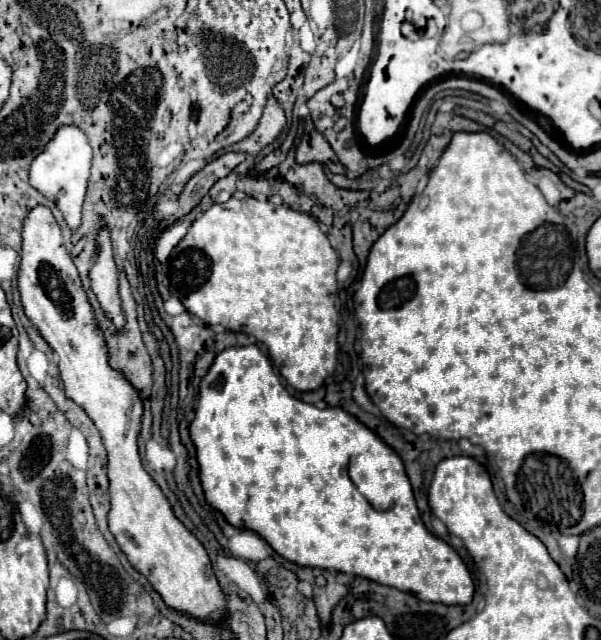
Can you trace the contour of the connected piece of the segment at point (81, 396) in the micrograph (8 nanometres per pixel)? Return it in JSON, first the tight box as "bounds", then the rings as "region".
{"bounds":[19,206,225,622],"region":[[[37,206],[23,222],[23,250],[19,268],[19,292],[27,318],[39,328],[59,360],[61,380],[67,396],[83,406],[99,428],[109,454],[109,530],[127,560],[151,582],[169,608],[197,620],[219,622],[225,612],[225,596],[213,574],[203,544],[175,516],[167,496],[145,472],[139,456],[139,432],[143,400],[125,374],[109,366],[103,330],[97,324],[89,298],[81,286],[79,272],[63,246],[61,228],[51,210]]]}

